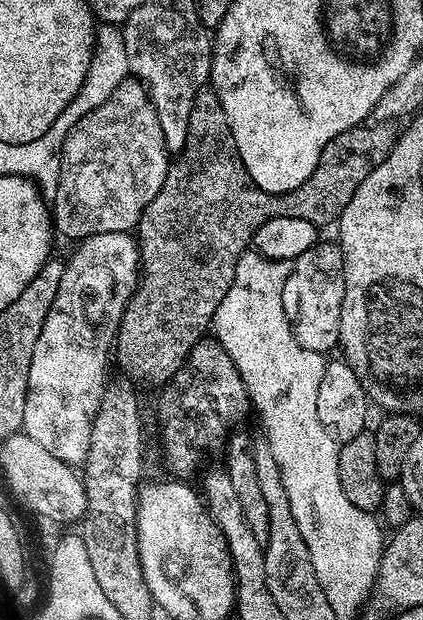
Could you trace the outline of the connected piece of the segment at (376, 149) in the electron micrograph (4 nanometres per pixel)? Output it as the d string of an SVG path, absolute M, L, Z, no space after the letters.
M204 89L196 93L195 100L193 101L193 109L189 112L189 133L187 134L187 140L185 141L183 150L178 152L176 158L179 160L177 160L176 163L174 160L174 162L168 166L165 185L161 189L161 193L157 193L157 197L153 197L153 201L149 201L145 213L141 213L141 221L137 228L141 278L138 287L135 288L135 295L129 301L129 305L125 309L123 320L119 323L117 342L113 347L114 358L116 360L119 358L118 370L136 385L148 383L149 386L156 387L156 389L166 387L169 380L183 368L183 363L189 357L191 350L196 347L200 339L208 334L209 328L214 324L217 305L221 305L221 297L225 297L225 293L229 293L229 285L233 285L237 261L252 246L257 229L261 229L261 225L265 225L265 221L273 221L273 217L283 217L283 211L287 211L287 217L301 217L301 221L309 221L316 225L324 225L323 223L334 224L336 220L338 220L339 215L345 211L349 205L347 195L355 195L357 189L369 178L373 170L371 168L371 159L375 159L375 169L378 169L382 163L386 163L388 153L395 147L395 140L397 138L397 131L395 132L395 129L396 128L391 125L379 125L376 127L371 125L360 125L358 127L349 128L345 133L333 137L329 141L329 145L325 145L325 149L317 161L317 169L313 169L313 173L301 186L295 191L290 191L284 195L270 195L269 193L265 193L265 189L261 189L253 181L253 177L249 177L249 173L245 169L245 165L239 156L237 141L233 141L233 133L229 129L229 121L221 109L221 101L215 96L214 91Z

